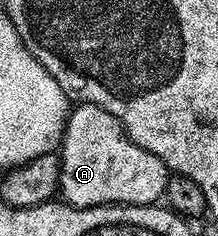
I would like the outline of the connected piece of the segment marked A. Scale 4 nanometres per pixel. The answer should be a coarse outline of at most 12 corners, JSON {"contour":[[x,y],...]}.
{"contour":[[97,105],[69,112],[63,200],[150,205],[170,171]]}

